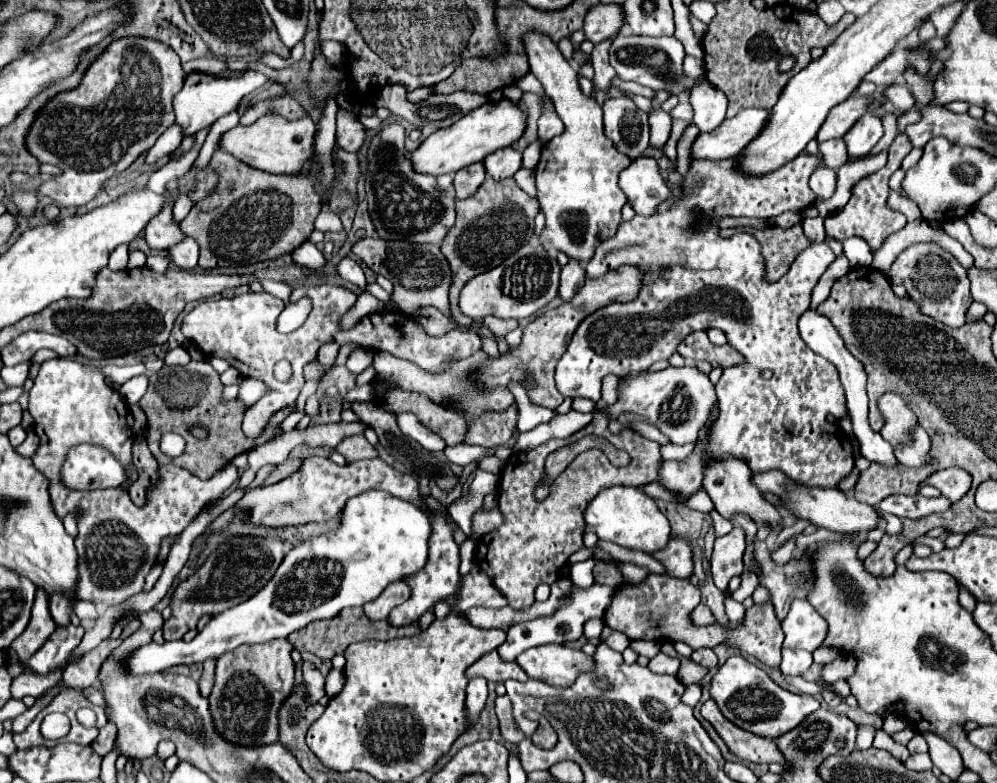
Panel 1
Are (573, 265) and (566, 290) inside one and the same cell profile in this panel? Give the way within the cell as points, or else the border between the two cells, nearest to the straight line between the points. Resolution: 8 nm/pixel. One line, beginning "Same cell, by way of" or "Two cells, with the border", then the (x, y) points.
Same cell, by way of (572, 278)

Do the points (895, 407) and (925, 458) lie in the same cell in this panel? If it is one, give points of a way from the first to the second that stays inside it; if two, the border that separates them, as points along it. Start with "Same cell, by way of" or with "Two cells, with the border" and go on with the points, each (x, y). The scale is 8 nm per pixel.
Two cells, with the border (894, 449), (897, 449), (898, 447), (908, 447), (908, 445), (911, 445), (914, 440), (912, 431), (916, 427), (918, 427), (918, 425)

